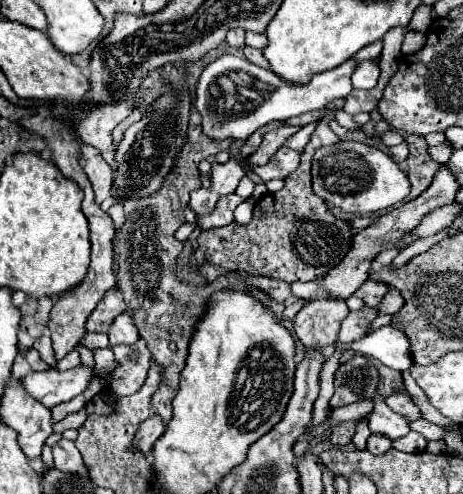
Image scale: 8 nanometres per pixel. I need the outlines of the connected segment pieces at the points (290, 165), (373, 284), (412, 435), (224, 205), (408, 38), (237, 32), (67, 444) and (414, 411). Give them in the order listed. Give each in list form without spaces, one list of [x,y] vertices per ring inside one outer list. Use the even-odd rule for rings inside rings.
[[[281,147],[263,167],[253,167],[253,171],[263,179],[263,181],[271,181],[271,179],[285,179],[287,175],[291,175],[295,169],[299,167],[299,153]]]
[[[367,279],[359,289],[357,289],[357,297],[363,299],[363,303],[367,307],[377,307],[381,303],[381,297],[387,293],[387,285],[381,283],[381,281],[373,281],[373,279]]]
[[[409,431],[409,435],[393,441],[393,447],[405,453],[421,453],[425,451],[425,445],[427,445],[427,439],[417,431]]]
[[[229,193],[229,195],[223,195],[215,209],[209,213],[209,215],[201,215],[199,221],[197,221],[197,227],[199,229],[211,229],[211,227],[223,227],[223,225],[229,225],[233,221],[233,211],[239,203],[243,203],[245,199],[239,197],[237,193]]]
[[[409,31],[407,35],[405,35],[405,41],[403,41],[403,47],[401,47],[401,53],[405,53],[405,55],[409,55],[409,53],[415,53],[415,51],[419,51],[423,45],[425,45],[425,33],[421,33],[421,31]]]
[[[229,29],[227,43],[233,47],[245,47],[245,31],[243,29]]]
[[[67,439],[57,441],[53,445],[53,461],[55,461],[55,467],[61,471],[69,471],[69,473],[77,473],[77,475],[87,473],[81,453],[73,441],[67,441]]]
[[[393,393],[385,399],[385,403],[389,405],[389,409],[393,409],[395,413],[403,415],[407,421],[415,421],[421,417],[417,405],[413,403],[413,399],[409,395],[403,395],[403,393]]]

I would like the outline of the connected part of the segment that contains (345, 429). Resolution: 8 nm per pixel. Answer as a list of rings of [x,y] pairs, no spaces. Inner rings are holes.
[[[355,421],[339,423],[339,425],[333,427],[333,431],[331,431],[331,443],[333,443],[333,445],[347,445],[347,443],[351,443],[353,433],[355,433]]]

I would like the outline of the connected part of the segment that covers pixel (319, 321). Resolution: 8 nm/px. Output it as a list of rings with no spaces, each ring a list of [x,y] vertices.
[[[313,299],[293,319],[295,335],[305,349],[323,349],[337,341],[341,321],[349,307],[341,299]]]

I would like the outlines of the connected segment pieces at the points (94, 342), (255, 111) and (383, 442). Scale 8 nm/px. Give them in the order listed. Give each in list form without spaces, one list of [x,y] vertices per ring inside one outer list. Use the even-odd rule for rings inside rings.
[[[87,333],[81,343],[83,343],[87,349],[93,351],[93,349],[97,349],[97,347],[107,347],[107,345],[109,345],[109,339],[107,339],[105,333]]]
[[[221,55],[211,61],[197,81],[195,107],[203,115],[203,131],[211,139],[247,139],[259,127],[269,121],[287,121],[307,111],[325,109],[333,99],[347,97],[353,89],[351,73],[355,71],[357,61],[347,59],[341,67],[315,75],[307,85],[289,85],[281,81],[273,71],[257,67],[247,59],[237,55]]]
[[[371,435],[367,439],[367,449],[373,453],[373,455],[381,455],[385,451],[391,449],[391,439],[385,437],[385,435]]]

